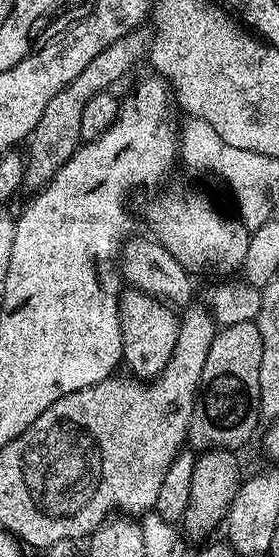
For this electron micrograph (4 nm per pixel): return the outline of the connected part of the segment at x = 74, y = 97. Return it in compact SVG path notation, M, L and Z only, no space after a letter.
M138 29L132 30L127 32L127 36L115 40L115 44L103 48L103 52L99 52L99 56L95 56L95 60L91 60L91 64L87 64L87 68L83 68L83 72L79 72L79 76L75 76L71 84L67 84L67 88L62 88L48 102L47 108L43 108L39 124L35 124L32 134L27 139L29 158L24 159L25 190L40 191L55 176L55 172L59 172L59 168L67 164L69 157L77 151L77 147L82 145L79 123L83 121L83 111L97 94L106 93L114 80L128 75L140 56L142 59L147 40L140 34Z

